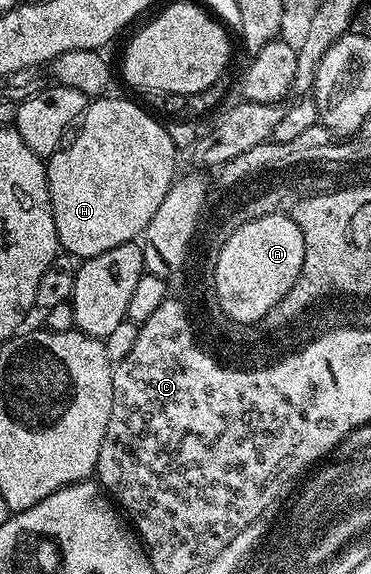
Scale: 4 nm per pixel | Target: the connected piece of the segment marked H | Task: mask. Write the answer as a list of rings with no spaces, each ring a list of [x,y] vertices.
[[[107,98],[88,102],[78,124],[79,136],[46,160],[59,245],[79,261],[138,240],[177,178],[170,133],[137,104]]]

